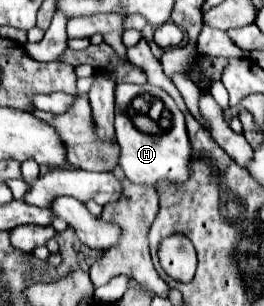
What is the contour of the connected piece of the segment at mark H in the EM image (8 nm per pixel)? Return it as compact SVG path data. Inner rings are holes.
M117 84L115 88L115 138L121 146L119 154L119 166L123 168L125 176L135 184L149 184L157 186L159 180L167 178L171 182L185 182L189 176L189 158L191 158L191 144L185 130L185 118L181 110L175 106L169 94L165 94L161 88L149 86L149 84ZM141 94L153 94L155 98L163 100L165 108L171 112L171 126L161 134L145 134L137 130L129 118L129 106L135 96Z

